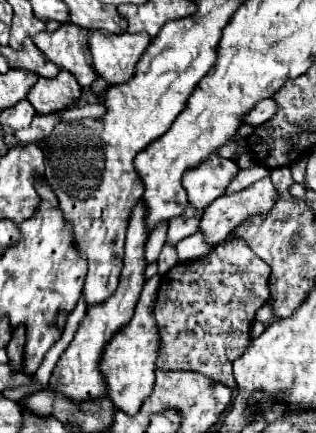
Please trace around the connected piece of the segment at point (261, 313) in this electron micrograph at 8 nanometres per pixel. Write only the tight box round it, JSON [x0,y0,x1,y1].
[255,297,276,324]

